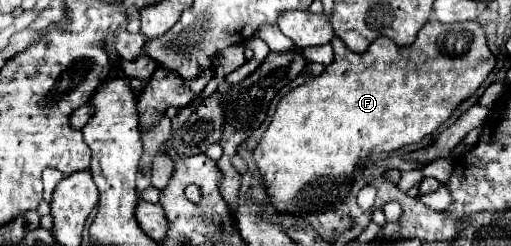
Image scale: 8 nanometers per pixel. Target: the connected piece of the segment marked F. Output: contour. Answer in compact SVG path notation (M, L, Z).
M427 21L413 45L395 47L391 39L377 37L369 45L369 51L361 55L349 51L337 37L331 45L335 51L333 63L329 63L319 77L291 89L277 103L271 125L251 151L273 209L281 215L293 215L297 219L305 215L305 211L307 215L323 213L343 203L351 191L359 161L371 155L393 153L431 135L449 119L451 111L463 99L471 97L479 89L495 67L495 57L487 47L483 27L477 21L451 25Z

